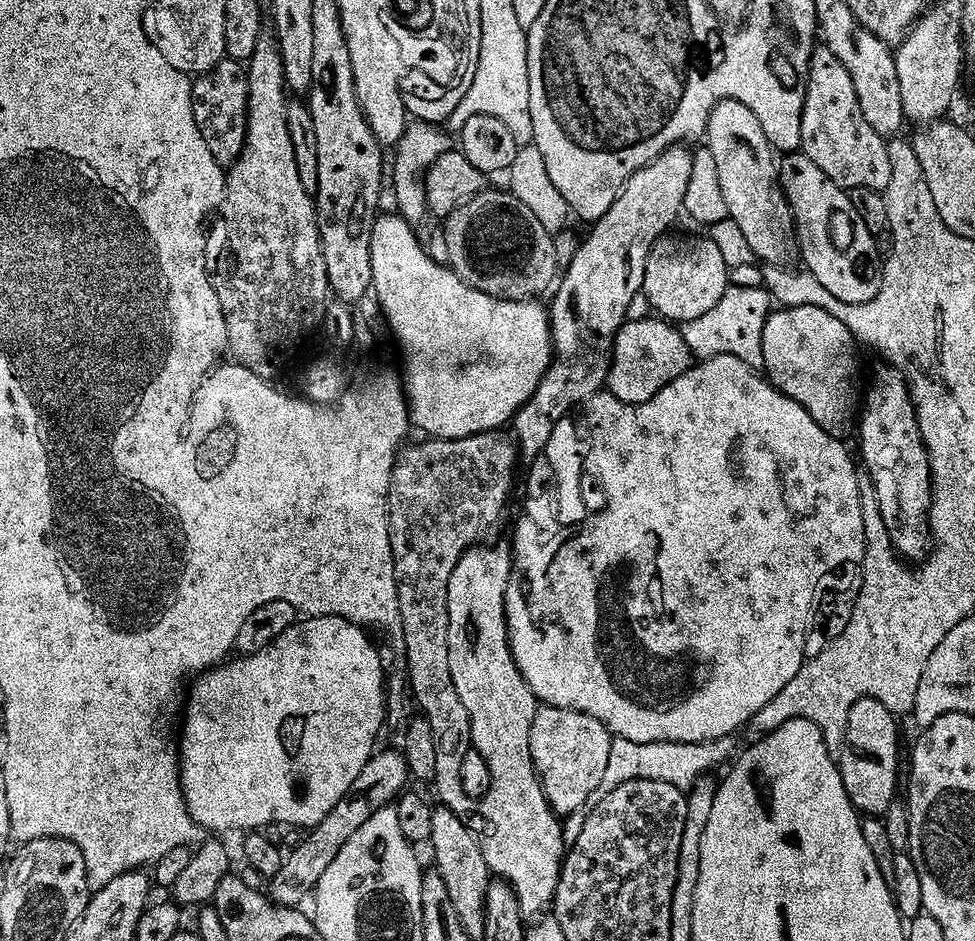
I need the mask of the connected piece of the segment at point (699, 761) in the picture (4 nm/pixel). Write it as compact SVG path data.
M619 738L613 739L610 766L606 766L603 787L611 790L626 782L653 780L688 790L703 772L710 771L715 764L727 765L737 755L736 742L735 739L729 738L716 740L713 744L639 744Z

